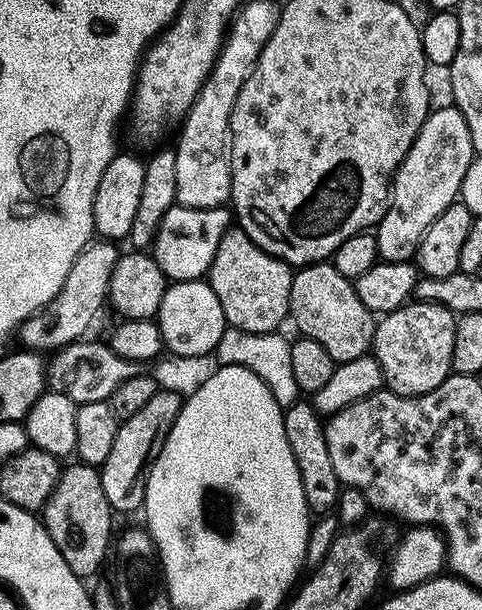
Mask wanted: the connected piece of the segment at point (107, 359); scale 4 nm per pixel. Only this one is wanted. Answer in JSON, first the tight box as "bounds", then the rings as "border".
{"bounds":[48,342,142,406],"border":[[[77,342],[68,348],[60,349],[51,357],[48,364],[48,383],[51,391],[66,394],[66,398],[70,398],[78,406],[111,401],[118,386],[122,386],[122,382],[141,375],[142,372],[141,365],[114,354],[107,343],[88,343]]]}

